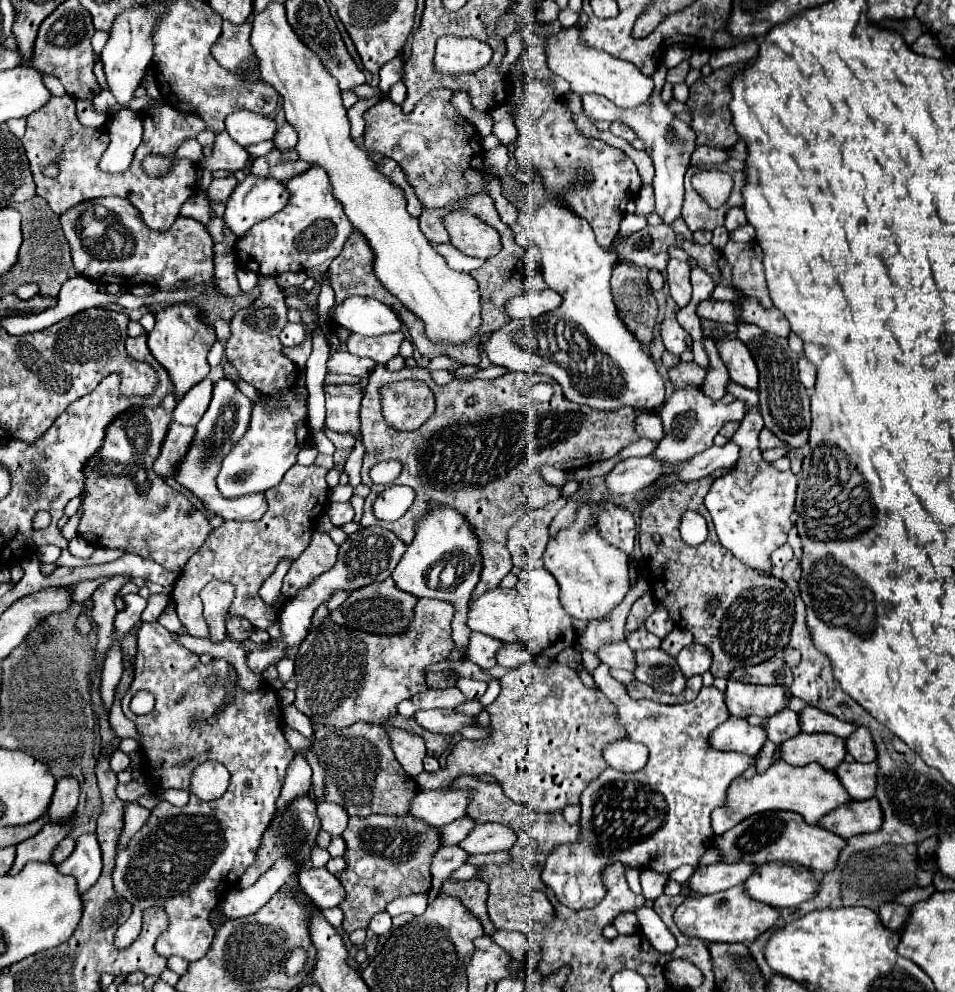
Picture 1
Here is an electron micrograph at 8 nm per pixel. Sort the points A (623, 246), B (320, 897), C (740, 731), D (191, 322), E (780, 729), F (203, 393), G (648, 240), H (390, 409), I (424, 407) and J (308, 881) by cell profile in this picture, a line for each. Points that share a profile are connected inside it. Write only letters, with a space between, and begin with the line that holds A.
A G
B J
C
D
E
F
H I

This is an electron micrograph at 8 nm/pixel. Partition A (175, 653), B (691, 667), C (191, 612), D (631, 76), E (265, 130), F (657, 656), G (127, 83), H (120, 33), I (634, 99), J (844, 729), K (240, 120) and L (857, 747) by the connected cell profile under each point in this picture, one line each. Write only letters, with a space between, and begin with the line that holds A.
A
B
C
D I
E K
F
G H
J
L

